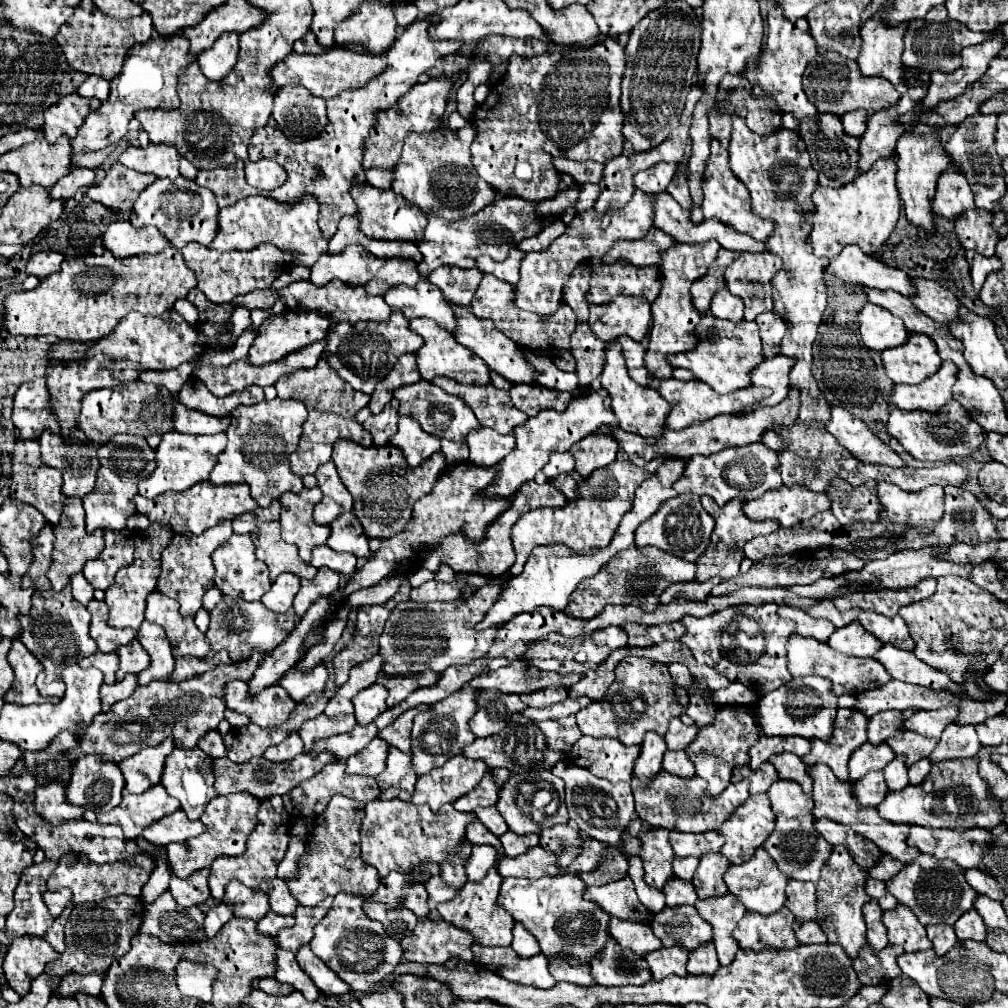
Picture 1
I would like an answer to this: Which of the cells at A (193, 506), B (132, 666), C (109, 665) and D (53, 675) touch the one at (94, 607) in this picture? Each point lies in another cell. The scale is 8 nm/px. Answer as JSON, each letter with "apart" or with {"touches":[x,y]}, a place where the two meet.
{"A":"apart","B":{"touches":[124,644]},"C":{"touches":[106,652]},"D":{"touches":[89,628]}}

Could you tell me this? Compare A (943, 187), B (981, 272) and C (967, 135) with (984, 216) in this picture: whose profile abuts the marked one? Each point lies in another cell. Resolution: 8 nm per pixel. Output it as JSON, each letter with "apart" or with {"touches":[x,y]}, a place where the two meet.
{"A":{"touches":[964,213]},"B":{"touches":[982,254]},"C":{"touches":[985,209]}}

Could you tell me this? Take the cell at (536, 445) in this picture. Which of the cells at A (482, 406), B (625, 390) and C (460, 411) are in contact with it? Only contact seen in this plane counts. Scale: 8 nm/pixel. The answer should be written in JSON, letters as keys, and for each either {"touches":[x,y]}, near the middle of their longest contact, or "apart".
{"A":{"touches":[518,425]},"B":{"touches":[610,405]},"C":"apart"}

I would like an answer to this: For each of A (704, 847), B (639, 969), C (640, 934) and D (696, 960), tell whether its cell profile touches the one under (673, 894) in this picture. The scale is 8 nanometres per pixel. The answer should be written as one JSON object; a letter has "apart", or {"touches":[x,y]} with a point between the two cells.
{"A":"apart","B":"apart","C":"apart","D":"apart"}

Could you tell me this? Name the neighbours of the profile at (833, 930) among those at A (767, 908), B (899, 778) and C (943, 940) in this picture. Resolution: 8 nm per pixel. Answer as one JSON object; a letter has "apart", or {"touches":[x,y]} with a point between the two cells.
{"A":"apart","B":"apart","C":"apart"}

